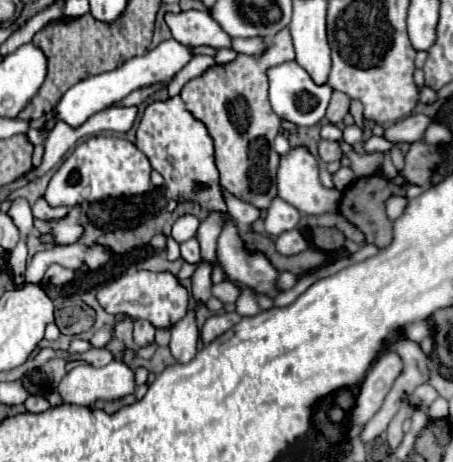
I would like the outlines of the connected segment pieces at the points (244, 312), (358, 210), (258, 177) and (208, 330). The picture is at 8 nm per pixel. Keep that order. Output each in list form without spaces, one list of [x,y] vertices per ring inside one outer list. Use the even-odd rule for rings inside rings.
[[[228,279],[230,283],[234,283],[236,287],[240,287],[241,293],[236,301],[236,311],[242,315],[242,317],[250,317],[250,315],[256,315],[258,311],[260,311],[260,307],[258,307],[258,303],[256,303],[256,295],[252,293],[252,291],[248,291],[246,287],[242,287],[238,281],[232,281],[232,279]]]
[[[378,175],[360,177],[348,189],[344,189],[338,213],[364,233],[366,243],[374,243],[376,247],[386,247],[392,239],[392,221],[386,217],[386,199],[392,195],[398,195],[396,183],[386,181]]]
[[[284,27],[278,35],[274,35],[270,47],[262,55],[238,55],[226,65],[214,65],[200,77],[190,79],[180,91],[186,109],[206,125],[208,135],[212,137],[220,185],[258,209],[268,209],[276,197],[276,169],[280,161],[280,155],[274,151],[274,137],[280,129],[280,117],[268,103],[266,71],[292,59],[294,47],[290,31]]]
[[[224,313],[224,315],[214,315],[214,317],[210,317],[210,319],[204,323],[202,331],[200,331],[204,345],[208,345],[210,341],[214,341],[218,335],[222,335],[222,331],[228,331],[228,329],[230,329],[234,323],[238,323],[240,319],[242,319],[242,317],[240,317],[238,313]]]

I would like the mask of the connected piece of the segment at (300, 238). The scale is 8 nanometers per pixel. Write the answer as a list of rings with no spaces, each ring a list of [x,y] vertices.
[[[298,229],[286,231],[276,239],[276,251],[282,255],[298,255],[306,249],[308,249],[308,241],[304,239],[304,235]]]

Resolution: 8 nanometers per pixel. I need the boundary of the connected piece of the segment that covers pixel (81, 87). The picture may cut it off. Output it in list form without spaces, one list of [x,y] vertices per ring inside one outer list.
[[[170,39],[170,41],[160,43],[156,49],[148,51],[146,55],[140,55],[140,57],[134,57],[134,59],[126,61],[122,67],[116,67],[114,71],[86,77],[86,79],[78,81],[76,85],[72,85],[60,97],[60,101],[54,105],[56,115],[44,123],[42,131],[52,131],[58,121],[64,121],[70,127],[80,127],[88,117],[92,117],[94,113],[98,113],[98,111],[122,101],[134,89],[150,85],[150,83],[156,83],[156,81],[162,81],[162,79],[172,79],[190,59],[192,59],[190,47],[180,45],[176,39]]]

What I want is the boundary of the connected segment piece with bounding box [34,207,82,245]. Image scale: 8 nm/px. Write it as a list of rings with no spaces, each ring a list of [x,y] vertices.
[[[72,207],[70,215],[62,219],[62,223],[38,223],[36,219],[34,225],[46,241],[54,241],[56,245],[70,245],[76,243],[78,237],[82,235],[82,227],[78,225],[80,217],[82,217],[80,207]]]

